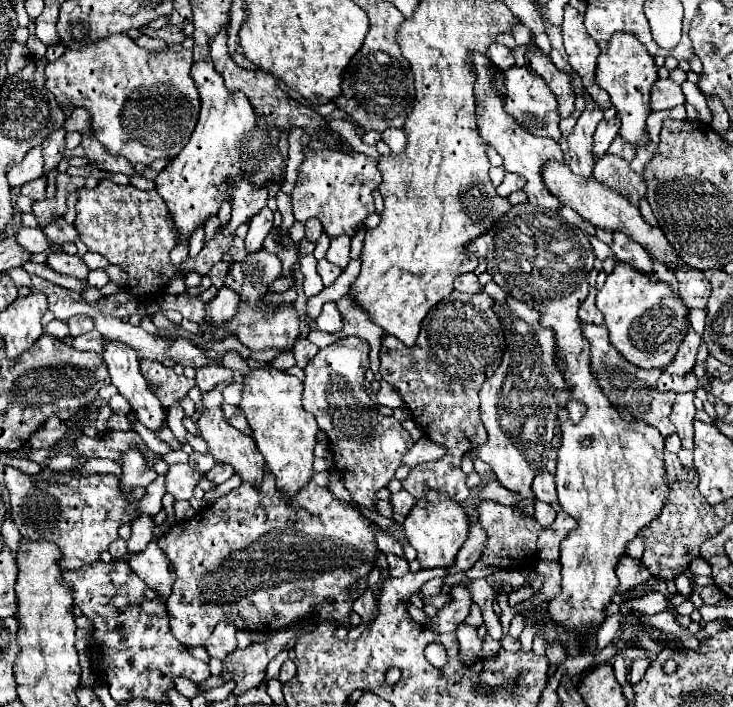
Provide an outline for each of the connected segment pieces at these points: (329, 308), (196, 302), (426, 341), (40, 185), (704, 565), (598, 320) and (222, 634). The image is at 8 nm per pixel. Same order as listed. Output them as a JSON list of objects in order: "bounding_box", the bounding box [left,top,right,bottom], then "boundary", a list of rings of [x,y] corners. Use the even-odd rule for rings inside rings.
[{"bounding_box":[317,302,343,332],"boundary":[[[327,302],[323,304],[323,310],[321,310],[321,316],[317,318],[317,328],[319,330],[325,330],[325,332],[339,332],[343,322],[341,322],[341,314],[337,312],[337,306],[335,302]]]},{"bounding_box":[163,294,205,324],"boundary":[[[167,294],[163,298],[163,310],[179,310],[187,320],[193,320],[197,324],[205,322],[205,304],[199,298],[189,298],[187,294],[179,296]]]},{"bounding_box":[379,290,505,502],"boundary":[[[453,290],[425,316],[415,346],[407,348],[393,336],[383,338],[379,354],[383,380],[399,392],[423,434],[431,442],[447,448],[447,456],[415,466],[403,480],[403,490],[415,498],[425,490],[439,490],[463,502],[471,492],[465,484],[461,458],[469,450],[485,444],[487,430],[481,422],[479,390],[495,374],[505,352],[505,332],[493,306],[495,300],[483,290],[477,294]]]},{"bounding_box":[21,178,47,200],"boundary":[[[37,178],[37,180],[27,182],[25,186],[21,186],[21,194],[29,196],[33,200],[43,200],[45,198],[45,190],[47,190],[47,180],[45,178]]]},{"bounding_box":[689,558,711,576],"boundary":[[[694,558],[690,561],[689,564],[689,572],[693,574],[693,576],[709,576],[711,574],[711,566],[707,560],[703,560],[703,558]]]},{"bounding_box":[579,288,603,324],"boundary":[[[591,288],[587,300],[579,308],[579,318],[583,322],[589,322],[589,324],[603,324],[603,316],[595,306],[595,294],[597,294],[597,288]]]},{"bounding_box":[205,622,237,660],"boundary":[[[219,622],[211,636],[205,640],[205,650],[211,658],[225,660],[225,654],[231,654],[237,648],[237,638],[235,638],[237,628],[231,622]]]}]

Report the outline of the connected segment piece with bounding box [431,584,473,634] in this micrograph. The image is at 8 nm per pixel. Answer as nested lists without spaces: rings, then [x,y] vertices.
[[[455,584],[449,592],[449,602],[437,612],[435,618],[431,618],[431,630],[437,634],[455,632],[457,626],[467,618],[471,604],[473,598],[469,590],[465,590],[465,586],[461,584]]]

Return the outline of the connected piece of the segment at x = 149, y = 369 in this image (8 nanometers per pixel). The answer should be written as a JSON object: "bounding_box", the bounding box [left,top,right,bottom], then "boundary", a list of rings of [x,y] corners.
{"bounding_box":[141,358,195,414],"boundary":[[[141,358],[141,374],[145,376],[149,388],[153,388],[153,394],[157,394],[165,414],[173,404],[177,404],[177,400],[185,398],[187,392],[195,386],[193,378],[177,376],[173,368],[167,368],[155,360]]]}

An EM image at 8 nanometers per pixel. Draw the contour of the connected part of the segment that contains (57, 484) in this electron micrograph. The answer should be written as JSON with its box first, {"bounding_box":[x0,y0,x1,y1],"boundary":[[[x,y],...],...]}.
{"bounding_box":[4,468,165,570],"boundary":[[[5,468],[4,481],[9,494],[11,494],[11,512],[13,512],[13,520],[19,528],[21,534],[25,534],[29,540],[51,540],[55,542],[61,552],[61,570],[79,570],[81,566],[87,566],[91,562],[101,560],[101,554],[109,550],[109,544],[115,542],[119,538],[119,526],[121,524],[133,524],[135,518],[149,514],[149,516],[157,516],[162,509],[163,494],[165,490],[165,477],[157,476],[157,480],[147,488],[147,496],[137,502],[137,504],[129,504],[123,502],[121,494],[119,494],[119,480],[115,476],[71,476],[69,472],[65,474],[57,474],[51,480],[35,480],[29,474],[23,474],[15,468]]]}

